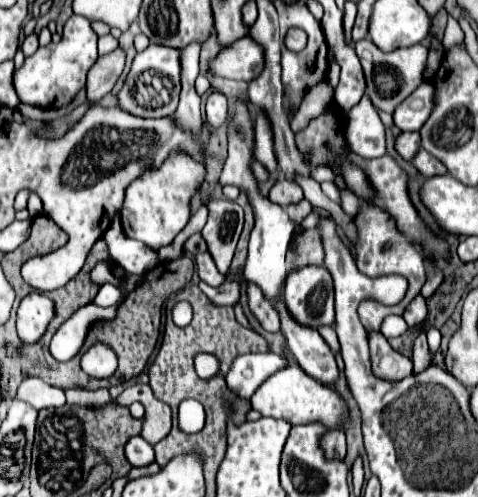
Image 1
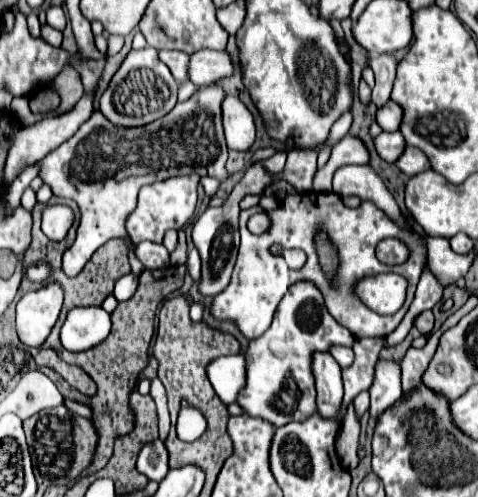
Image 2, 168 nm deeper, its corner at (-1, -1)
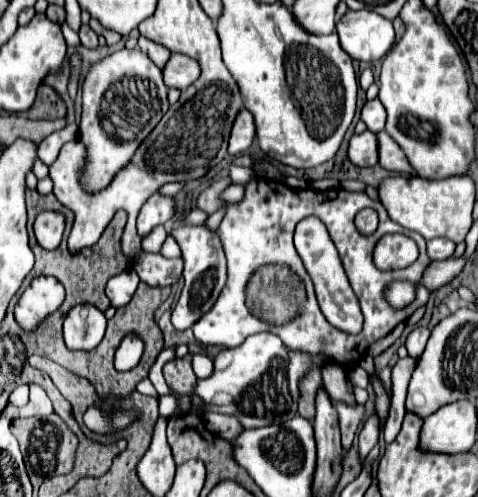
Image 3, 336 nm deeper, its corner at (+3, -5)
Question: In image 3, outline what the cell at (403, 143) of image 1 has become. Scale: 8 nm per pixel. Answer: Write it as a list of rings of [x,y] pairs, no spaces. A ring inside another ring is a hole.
[[[365,130],[363,134],[355,134],[349,142],[349,160],[355,166],[377,166],[379,164],[379,142],[377,142],[377,134]]]

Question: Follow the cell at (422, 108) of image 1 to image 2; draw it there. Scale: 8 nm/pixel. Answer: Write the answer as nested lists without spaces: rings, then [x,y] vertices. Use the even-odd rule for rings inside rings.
[[[385,102],[385,106],[377,108],[377,114],[375,114],[375,120],[377,124],[385,130],[385,132],[395,132],[401,124],[401,118],[403,118],[403,110],[399,104],[395,102]]]

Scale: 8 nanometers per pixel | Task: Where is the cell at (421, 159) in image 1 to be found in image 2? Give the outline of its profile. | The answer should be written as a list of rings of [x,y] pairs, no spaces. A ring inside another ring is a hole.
[[[405,146],[401,158],[395,162],[395,166],[405,172],[407,176],[415,176],[419,172],[429,170],[429,160],[425,158],[425,154],[421,154],[421,150],[417,150],[415,146]]]

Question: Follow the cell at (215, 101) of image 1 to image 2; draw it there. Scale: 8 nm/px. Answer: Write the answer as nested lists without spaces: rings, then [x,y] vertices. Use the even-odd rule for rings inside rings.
[[[227,96],[223,100],[223,126],[231,150],[249,150],[255,142],[253,116],[237,96]]]

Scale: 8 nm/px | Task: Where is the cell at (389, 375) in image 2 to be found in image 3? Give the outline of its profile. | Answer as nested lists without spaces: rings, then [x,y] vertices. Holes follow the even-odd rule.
[[[371,412],[359,432],[359,454],[361,454],[361,460],[369,454],[369,450],[377,444],[379,440],[379,416],[377,412]]]

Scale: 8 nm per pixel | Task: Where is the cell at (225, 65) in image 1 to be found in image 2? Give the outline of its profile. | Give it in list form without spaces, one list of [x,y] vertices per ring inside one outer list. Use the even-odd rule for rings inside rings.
[[[199,50],[189,60],[189,80],[195,86],[209,86],[225,76],[231,76],[233,62],[227,52]]]

